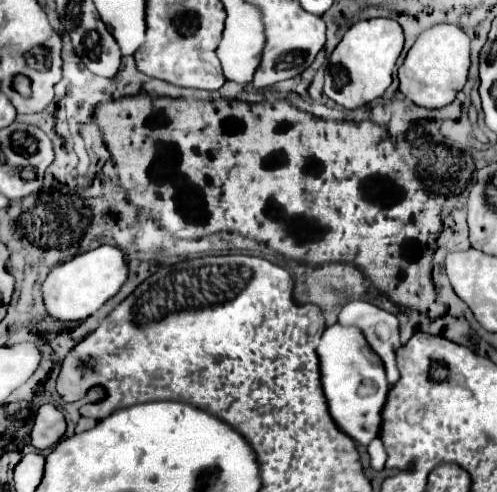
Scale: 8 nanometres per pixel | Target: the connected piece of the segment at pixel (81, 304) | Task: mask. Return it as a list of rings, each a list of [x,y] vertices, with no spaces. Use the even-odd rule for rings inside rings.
[[[100,245],[88,253],[76,255],[74,259],[54,267],[42,285],[44,305],[50,315],[64,321],[82,321],[94,315],[108,299],[112,299],[126,283],[128,265],[124,253],[114,245]]]

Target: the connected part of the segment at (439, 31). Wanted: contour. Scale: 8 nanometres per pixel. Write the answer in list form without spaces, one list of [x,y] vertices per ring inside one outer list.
[[[434,25],[426,29],[412,49],[408,51],[402,67],[398,69],[400,93],[404,93],[418,107],[440,109],[450,105],[456,95],[464,89],[470,67],[470,39],[456,25]]]

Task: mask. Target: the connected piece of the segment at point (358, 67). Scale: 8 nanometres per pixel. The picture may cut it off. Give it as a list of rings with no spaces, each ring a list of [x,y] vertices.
[[[368,19],[354,23],[344,33],[344,39],[338,43],[338,47],[330,57],[330,65],[326,69],[324,93],[344,109],[352,109],[352,89],[356,109],[374,101],[374,95],[382,97],[392,83],[392,73],[402,53],[402,47],[404,47],[404,33],[394,19]]]

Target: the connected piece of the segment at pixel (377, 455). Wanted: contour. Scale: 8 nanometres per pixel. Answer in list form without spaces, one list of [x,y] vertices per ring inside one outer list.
[[[374,439],[370,445],[368,445],[368,453],[370,453],[370,463],[376,471],[380,471],[386,463],[386,451],[384,451],[384,445],[380,439]]]

